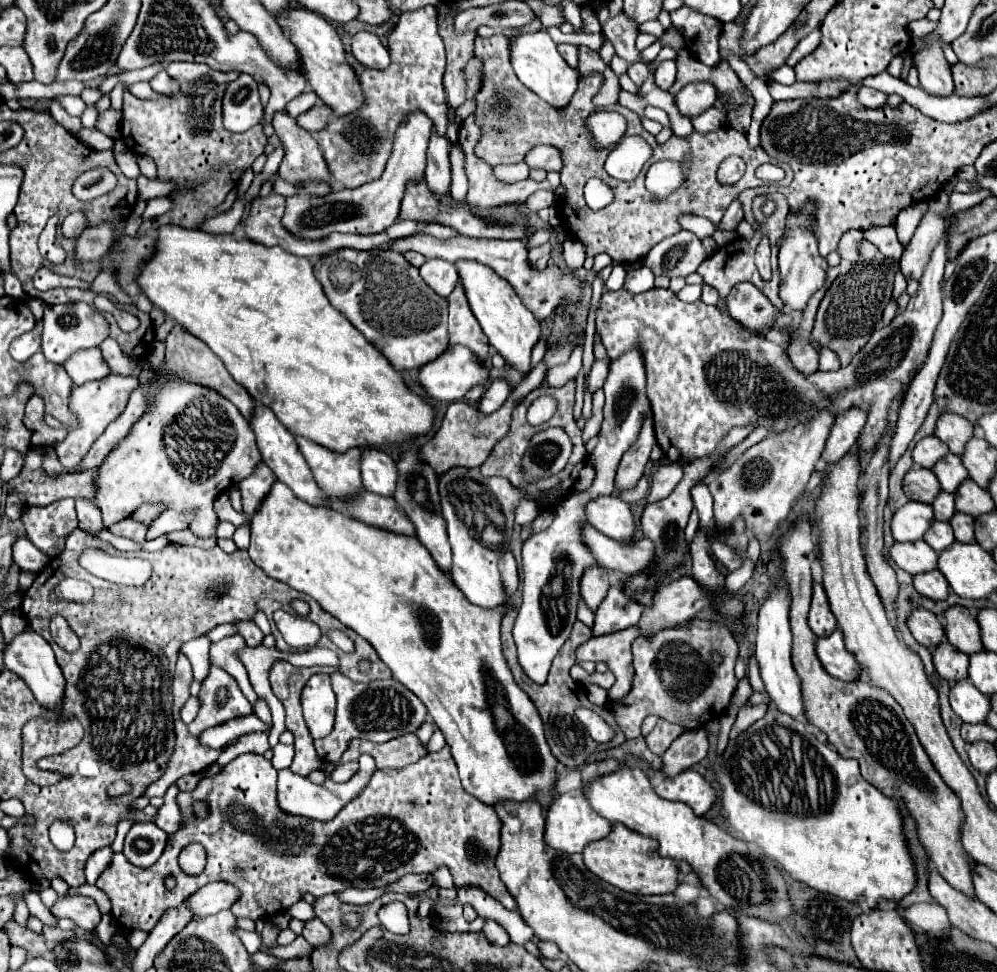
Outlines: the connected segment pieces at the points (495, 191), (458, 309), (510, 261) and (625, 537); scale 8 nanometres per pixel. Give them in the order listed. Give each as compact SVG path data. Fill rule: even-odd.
M470 116L470 118L464 122L462 132L466 134L466 144L462 144L462 150L464 150L464 154L466 154L466 176L468 176L468 184L470 184L470 188L468 188L468 198L466 198L466 200L468 200L470 206L492 208L492 206L502 206L502 204L522 204L522 202L526 202L526 198L528 198L532 192L536 192L538 188L551 190L548 180L536 182L536 180L532 180L532 178L526 178L526 180L514 182L514 184L500 182L500 180L492 174L492 170L488 170L488 164L482 162L478 156L474 156L474 146L480 142L480 128L478 128L478 124L474 122L474 116Z
M458 284L452 290L452 294L448 296L448 304L450 304L450 344L462 344L470 348L484 362L488 358L490 344L480 324L476 324L472 310L468 308L462 284Z
M412 234L406 238L398 238L392 242L390 250L394 252L420 252L424 258L442 258L448 262L458 262L458 260L476 260L492 270L496 270L504 280L508 280L520 300L524 300L524 306L536 316L536 320L546 320L554 308L558 308L564 302L580 302L582 300L582 280L576 272L570 270L560 270L558 266L546 266L544 270L534 270L530 260L528 260L528 248L522 240L478 240L478 238L466 238L466 236L456 236L450 240L438 240L428 234Z
M602 496L586 506L588 522L598 528L604 536L620 542L630 544L636 532L636 524L630 512L630 506L620 500L618 496Z

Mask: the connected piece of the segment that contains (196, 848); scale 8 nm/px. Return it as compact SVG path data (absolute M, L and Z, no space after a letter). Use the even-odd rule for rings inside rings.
M188 844L180 852L180 868L186 874L200 874L206 866L206 850L202 844Z

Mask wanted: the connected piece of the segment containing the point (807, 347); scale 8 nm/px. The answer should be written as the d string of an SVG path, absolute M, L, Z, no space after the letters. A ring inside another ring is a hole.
M840 266L827 269L825 285L810 298L804 312L802 312L802 320L796 328L794 342L790 344L790 360L800 372L804 372L804 376L818 370L818 352L810 344L810 330L814 326L814 314L816 314L822 298L839 274Z

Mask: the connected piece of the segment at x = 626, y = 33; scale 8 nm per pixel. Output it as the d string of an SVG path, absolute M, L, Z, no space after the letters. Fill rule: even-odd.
M602 8L596 14L598 14L604 36L614 44L616 54L620 58L624 58L626 62L644 62L648 66L652 64L652 62L642 60L640 52L634 48L634 40L638 36L638 26L630 16L626 16L624 12L618 16L610 16L608 8Z

